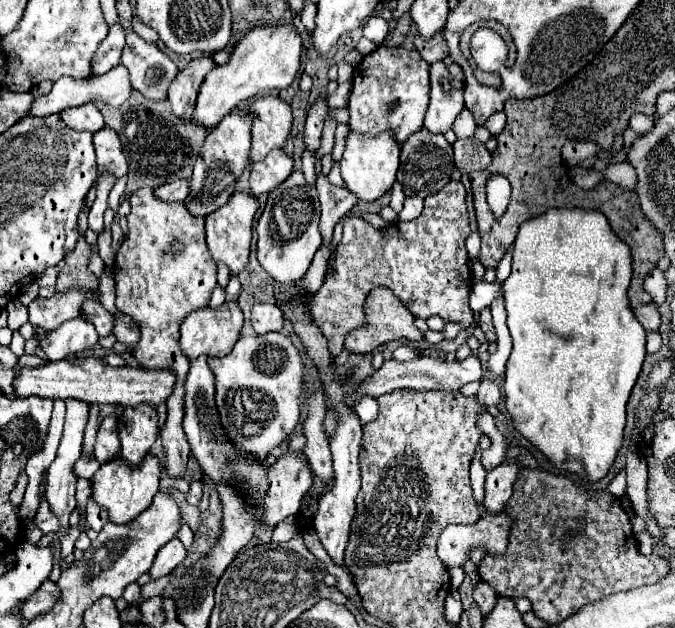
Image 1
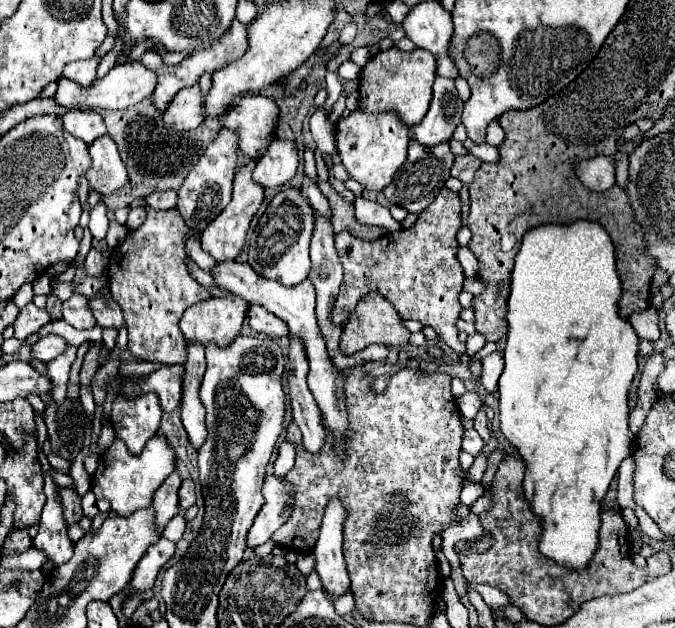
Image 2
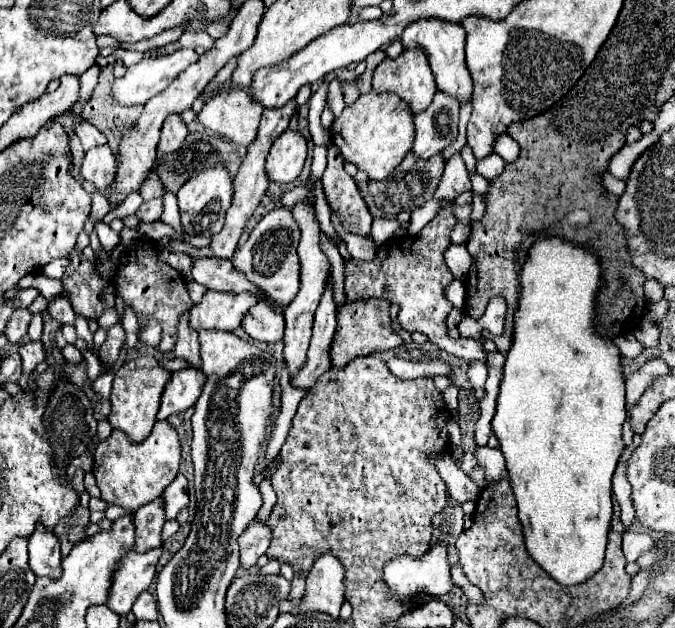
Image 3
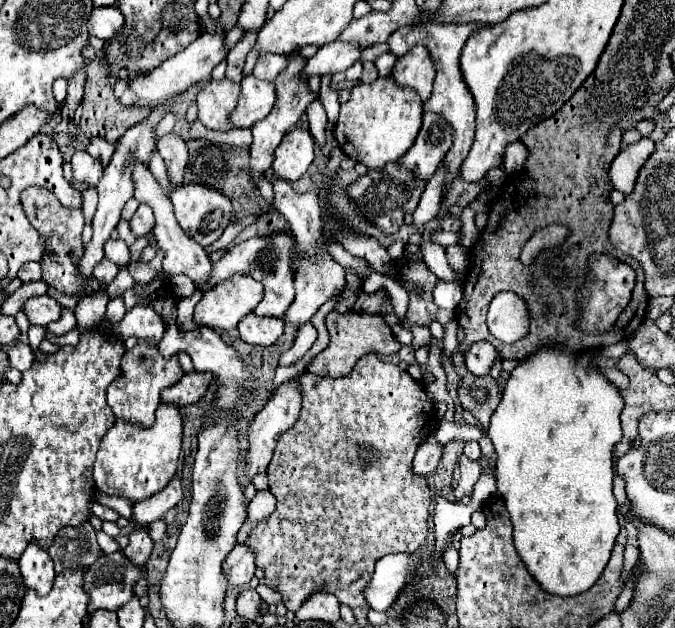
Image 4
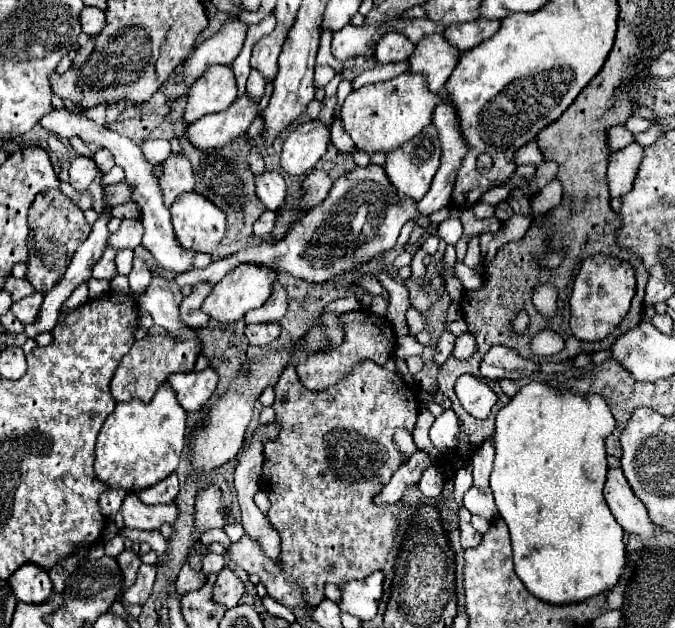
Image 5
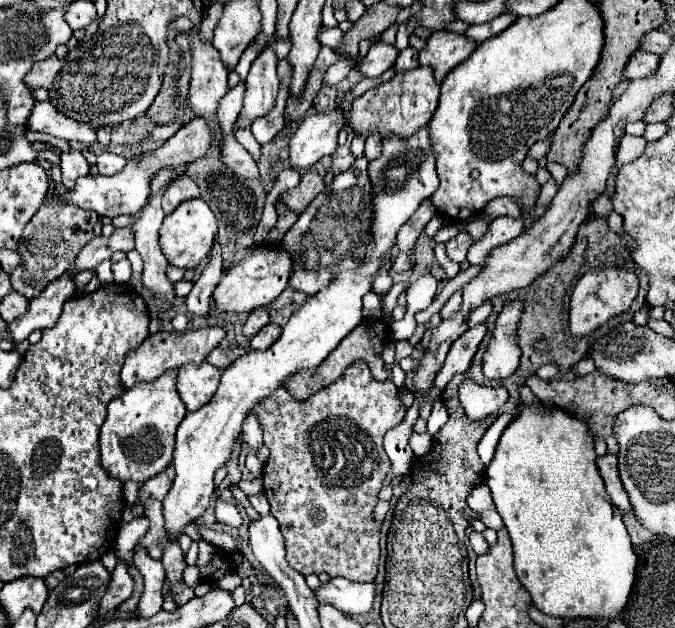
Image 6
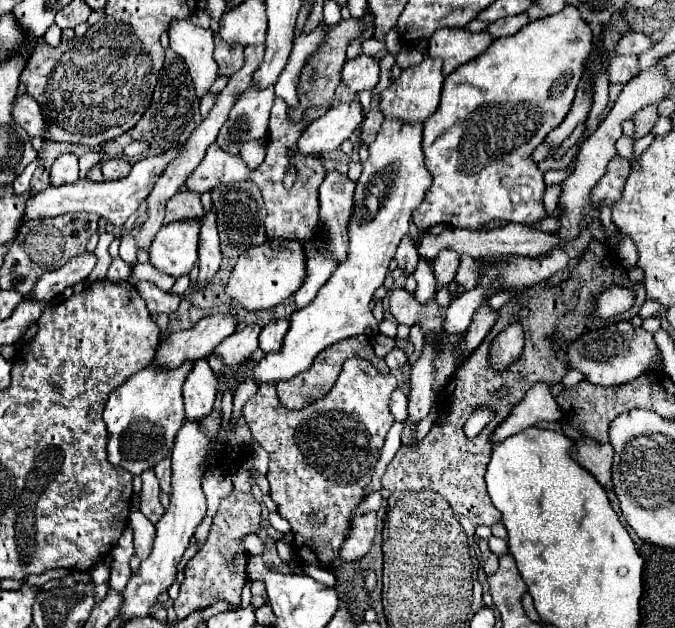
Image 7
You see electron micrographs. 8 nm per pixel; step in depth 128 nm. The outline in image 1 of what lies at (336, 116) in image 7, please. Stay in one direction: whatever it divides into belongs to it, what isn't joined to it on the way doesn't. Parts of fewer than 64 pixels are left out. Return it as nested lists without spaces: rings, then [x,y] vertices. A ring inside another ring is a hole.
[[[272,150],[264,160],[254,162],[250,170],[250,192],[254,196],[272,192],[292,174],[292,158],[284,150]]]

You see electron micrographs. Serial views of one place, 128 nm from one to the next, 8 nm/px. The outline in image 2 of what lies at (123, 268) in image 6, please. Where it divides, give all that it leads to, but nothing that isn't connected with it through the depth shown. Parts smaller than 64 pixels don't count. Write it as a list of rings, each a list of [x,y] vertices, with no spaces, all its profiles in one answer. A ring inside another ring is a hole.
[[[98,202],[92,210],[90,210],[90,232],[96,240],[102,240],[108,232],[108,216],[106,216],[106,204]]]

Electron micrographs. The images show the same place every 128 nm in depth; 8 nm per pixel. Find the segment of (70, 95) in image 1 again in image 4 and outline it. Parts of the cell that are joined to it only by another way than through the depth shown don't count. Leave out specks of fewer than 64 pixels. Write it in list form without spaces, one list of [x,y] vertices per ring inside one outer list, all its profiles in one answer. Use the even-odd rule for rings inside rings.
[[[202,34],[198,40],[194,40],[188,48],[184,48],[182,52],[178,52],[176,56],[164,60],[160,66],[146,70],[146,72],[138,72],[136,76],[130,78],[130,90],[140,98],[140,100],[148,100],[148,102],[164,102],[170,100],[182,92],[186,92],[192,84],[210,78],[212,68],[222,62],[226,58],[228,52],[224,52],[224,40],[216,34]]]

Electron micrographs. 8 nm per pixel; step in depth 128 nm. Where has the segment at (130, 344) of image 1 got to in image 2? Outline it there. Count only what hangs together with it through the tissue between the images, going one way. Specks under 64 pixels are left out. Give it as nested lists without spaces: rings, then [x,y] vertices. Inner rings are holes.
[[[100,294],[90,300],[90,306],[94,310],[94,318],[102,328],[114,328],[120,330],[124,326],[124,314],[122,308],[112,300],[108,294]]]

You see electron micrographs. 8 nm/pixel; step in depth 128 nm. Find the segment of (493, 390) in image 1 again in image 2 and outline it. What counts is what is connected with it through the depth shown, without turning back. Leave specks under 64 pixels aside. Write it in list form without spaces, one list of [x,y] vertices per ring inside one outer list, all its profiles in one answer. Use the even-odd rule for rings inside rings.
[[[466,392],[464,396],[458,398],[458,406],[460,406],[460,412],[466,416],[466,418],[474,418],[480,408],[484,404],[484,396],[480,392]]]

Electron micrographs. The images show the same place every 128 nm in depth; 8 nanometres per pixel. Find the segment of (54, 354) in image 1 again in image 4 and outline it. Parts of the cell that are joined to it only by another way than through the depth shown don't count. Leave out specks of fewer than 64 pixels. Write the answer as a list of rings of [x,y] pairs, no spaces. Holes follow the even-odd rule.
[[[14,342],[14,346],[8,350],[8,358],[10,358],[10,364],[12,368],[18,368],[20,372],[32,368],[34,364],[34,352],[28,344],[22,344],[22,342]]]

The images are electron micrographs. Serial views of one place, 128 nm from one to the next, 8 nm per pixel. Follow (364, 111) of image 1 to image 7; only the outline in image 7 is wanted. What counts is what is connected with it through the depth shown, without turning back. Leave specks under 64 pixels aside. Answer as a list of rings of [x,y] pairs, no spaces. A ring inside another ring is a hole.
[[[440,28],[430,38],[428,56],[440,58],[444,62],[442,72],[448,76],[458,66],[474,60],[478,54],[482,54],[492,38],[486,32],[468,32],[464,28]]]

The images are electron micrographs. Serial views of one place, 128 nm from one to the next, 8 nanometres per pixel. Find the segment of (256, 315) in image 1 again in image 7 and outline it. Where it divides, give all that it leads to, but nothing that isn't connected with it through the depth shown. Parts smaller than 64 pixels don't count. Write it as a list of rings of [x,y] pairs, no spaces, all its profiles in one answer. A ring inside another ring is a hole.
[[[272,320],[260,332],[260,350],[278,352],[282,346],[282,338],[288,332],[288,320]]]

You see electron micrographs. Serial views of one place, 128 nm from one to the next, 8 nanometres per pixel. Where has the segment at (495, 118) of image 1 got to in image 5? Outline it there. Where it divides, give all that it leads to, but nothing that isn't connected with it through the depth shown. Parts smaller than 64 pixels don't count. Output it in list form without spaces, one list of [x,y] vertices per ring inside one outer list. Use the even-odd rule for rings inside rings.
[[[528,142],[524,148],[520,148],[516,152],[516,164],[518,166],[524,166],[524,164],[530,164],[530,166],[538,166],[542,162],[542,152],[540,148],[536,146],[536,142]]]

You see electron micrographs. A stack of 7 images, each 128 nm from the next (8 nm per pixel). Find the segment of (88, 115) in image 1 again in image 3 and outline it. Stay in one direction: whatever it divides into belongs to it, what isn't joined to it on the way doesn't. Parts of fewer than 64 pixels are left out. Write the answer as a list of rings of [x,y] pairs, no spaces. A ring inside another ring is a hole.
[[[82,118],[74,124],[74,134],[80,138],[84,150],[106,144],[106,136],[94,124],[88,124],[88,120],[82,120]]]

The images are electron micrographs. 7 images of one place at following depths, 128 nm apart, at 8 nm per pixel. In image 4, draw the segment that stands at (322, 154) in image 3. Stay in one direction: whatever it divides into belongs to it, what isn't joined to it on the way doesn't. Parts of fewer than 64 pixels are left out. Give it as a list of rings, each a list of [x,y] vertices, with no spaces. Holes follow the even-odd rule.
[[[314,100],[314,102],[308,106],[306,114],[308,114],[310,132],[312,132],[314,140],[316,140],[320,146],[324,146],[324,140],[326,140],[326,112],[324,112],[322,104],[320,104],[318,100]],[[284,180],[274,182],[274,206],[278,212],[286,218],[290,224],[290,230],[294,232],[296,246],[298,246],[298,270],[296,270],[296,298],[294,304],[290,304],[288,312],[284,314],[284,322],[292,324],[294,328],[304,326],[312,320],[312,316],[318,312],[318,308],[338,290],[344,290],[344,268],[324,250],[320,244],[320,228],[322,228],[322,216],[320,216],[320,204],[318,204],[318,192],[310,190],[306,194],[298,194],[292,190],[292,186]]]

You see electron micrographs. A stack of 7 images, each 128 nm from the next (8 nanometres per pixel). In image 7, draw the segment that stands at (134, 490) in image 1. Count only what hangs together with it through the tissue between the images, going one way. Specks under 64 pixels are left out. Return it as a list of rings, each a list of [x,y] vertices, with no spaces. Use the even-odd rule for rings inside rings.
[[[184,362],[174,370],[146,366],[110,394],[104,410],[104,422],[108,428],[108,460],[116,468],[128,470],[132,476],[140,476],[144,470],[154,468],[160,456],[170,456],[174,436],[186,418],[182,384],[190,368],[192,362]]]

